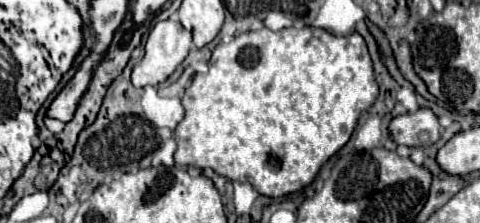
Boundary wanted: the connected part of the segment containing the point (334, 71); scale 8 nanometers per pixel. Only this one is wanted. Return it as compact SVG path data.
M260 28L256 32L238 34L228 44L218 44L210 58L210 70L196 74L182 98L186 110L184 120L174 130L178 150L174 160L178 166L212 168L230 182L252 184L256 192L280 198L308 186L322 164L334 156L352 136L358 118L378 96L372 60L360 34L334 36L320 28L284 28L272 32Z

